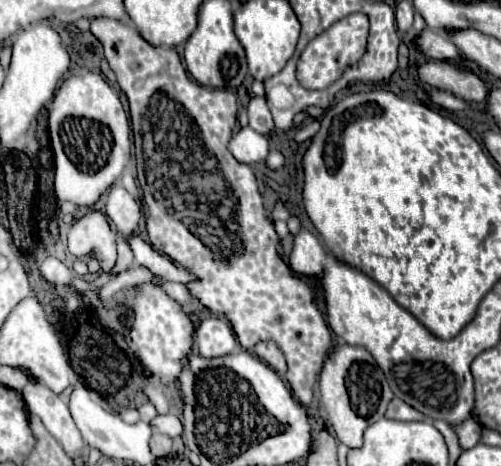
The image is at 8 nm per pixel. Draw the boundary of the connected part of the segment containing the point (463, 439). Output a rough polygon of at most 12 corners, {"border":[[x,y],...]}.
{"border":[[474,418],[452,424],[462,450],[482,438],[482,426]]}

